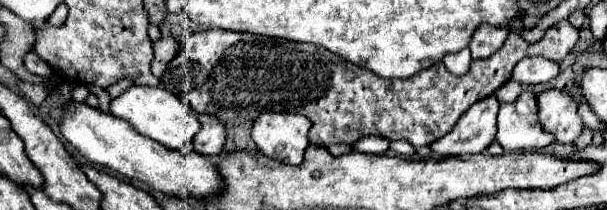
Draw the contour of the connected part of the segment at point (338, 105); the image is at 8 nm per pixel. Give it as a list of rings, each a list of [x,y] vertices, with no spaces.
[[[559,21],[545,31],[541,41],[533,45],[527,43],[519,33],[511,31],[507,41],[495,55],[473,61],[471,69],[461,77],[449,73],[443,67],[443,63],[437,63],[429,69],[419,71],[415,77],[409,77],[409,79],[381,79],[375,73],[341,59],[339,55],[327,51],[325,47],[295,43],[287,39],[271,39],[271,37],[261,37],[251,33],[211,29],[211,31],[199,31],[187,37],[183,49],[167,65],[167,71],[163,73],[161,83],[167,91],[181,97],[195,113],[207,113],[219,119],[237,119],[237,117],[257,119],[261,113],[267,113],[267,111],[305,115],[313,121],[313,131],[309,131],[309,141],[321,147],[353,145],[367,135],[379,135],[389,141],[403,139],[403,141],[409,141],[413,147],[421,147],[421,145],[431,145],[435,139],[447,135],[447,131],[455,127],[459,117],[475,101],[493,95],[503,83],[507,83],[519,59],[541,55],[551,61],[563,61],[577,41],[579,41],[579,29],[575,29],[569,21]]]

